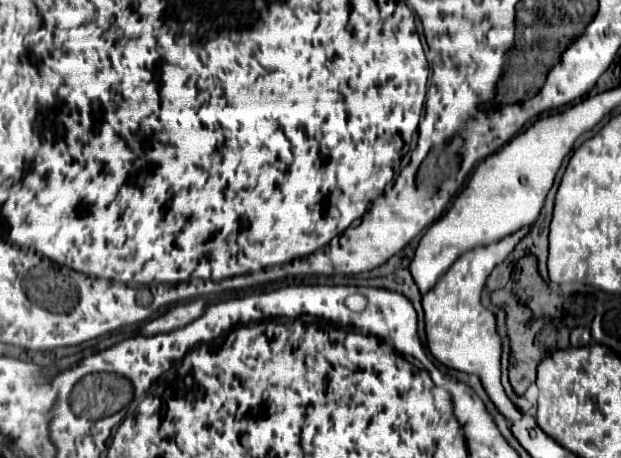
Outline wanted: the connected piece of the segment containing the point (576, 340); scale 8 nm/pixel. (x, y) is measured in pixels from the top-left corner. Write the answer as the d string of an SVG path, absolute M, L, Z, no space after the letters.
M576 327L576 329L572 329L572 333L570 333L570 345L580 347L580 345L588 345L590 341L592 341L592 337L590 337L590 329L588 327Z

